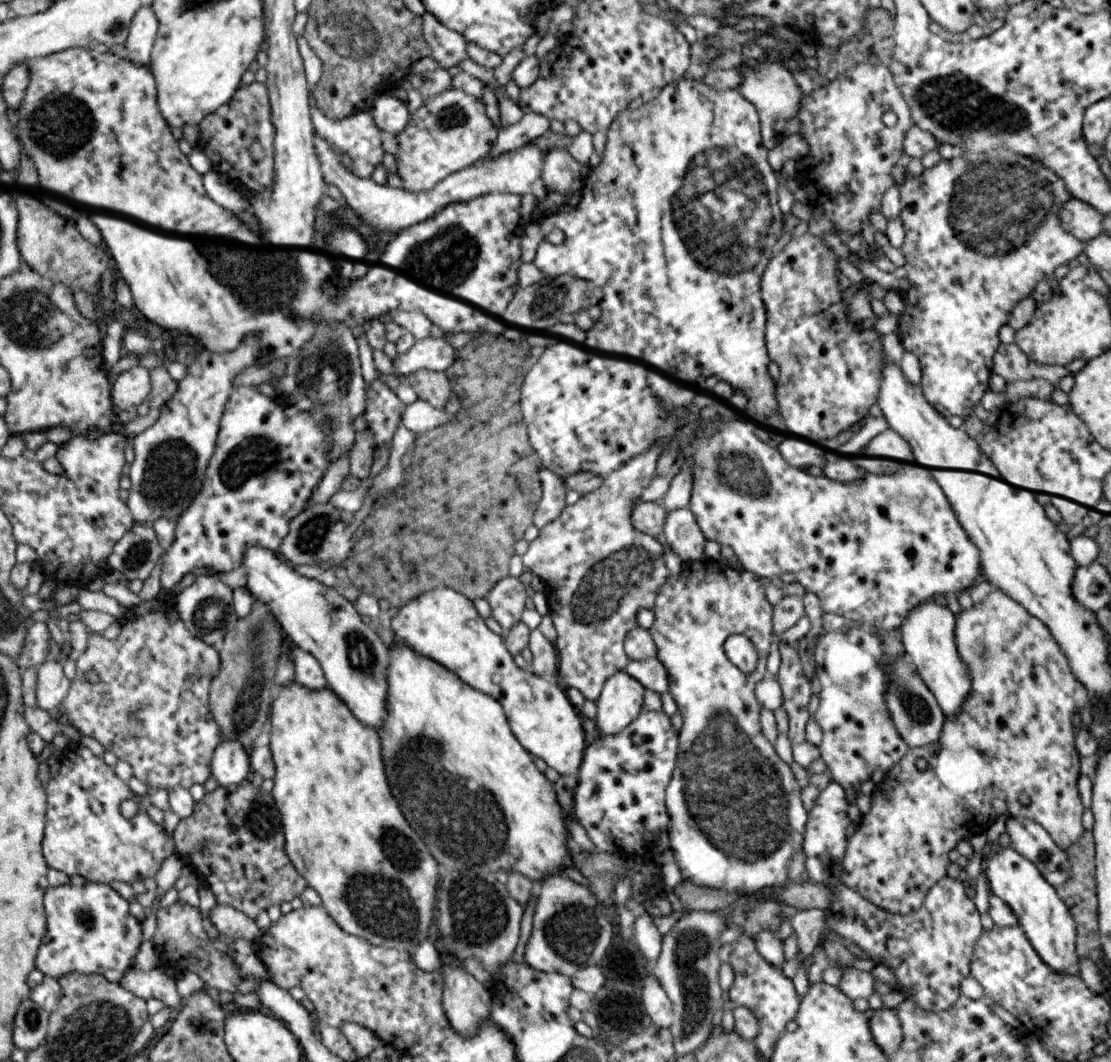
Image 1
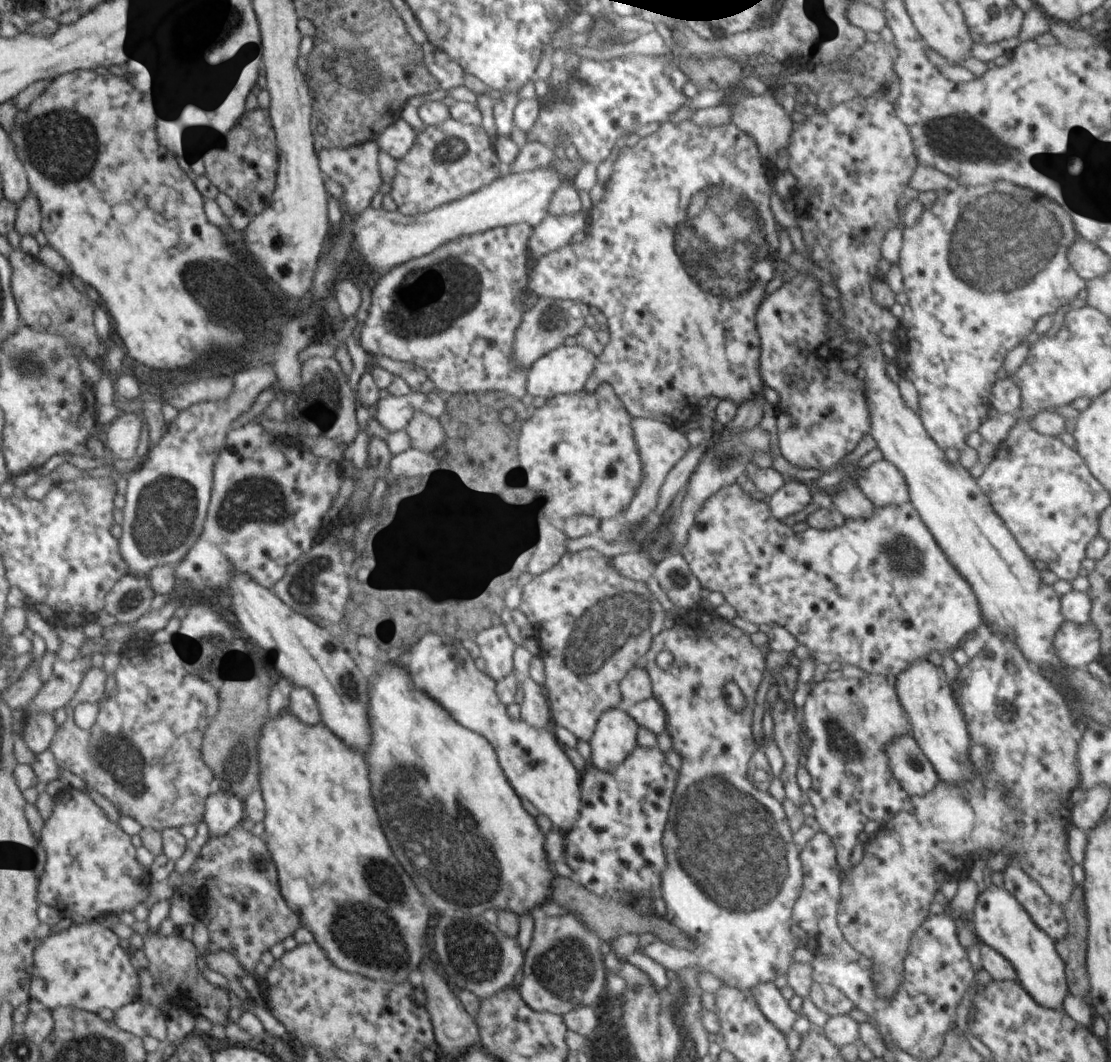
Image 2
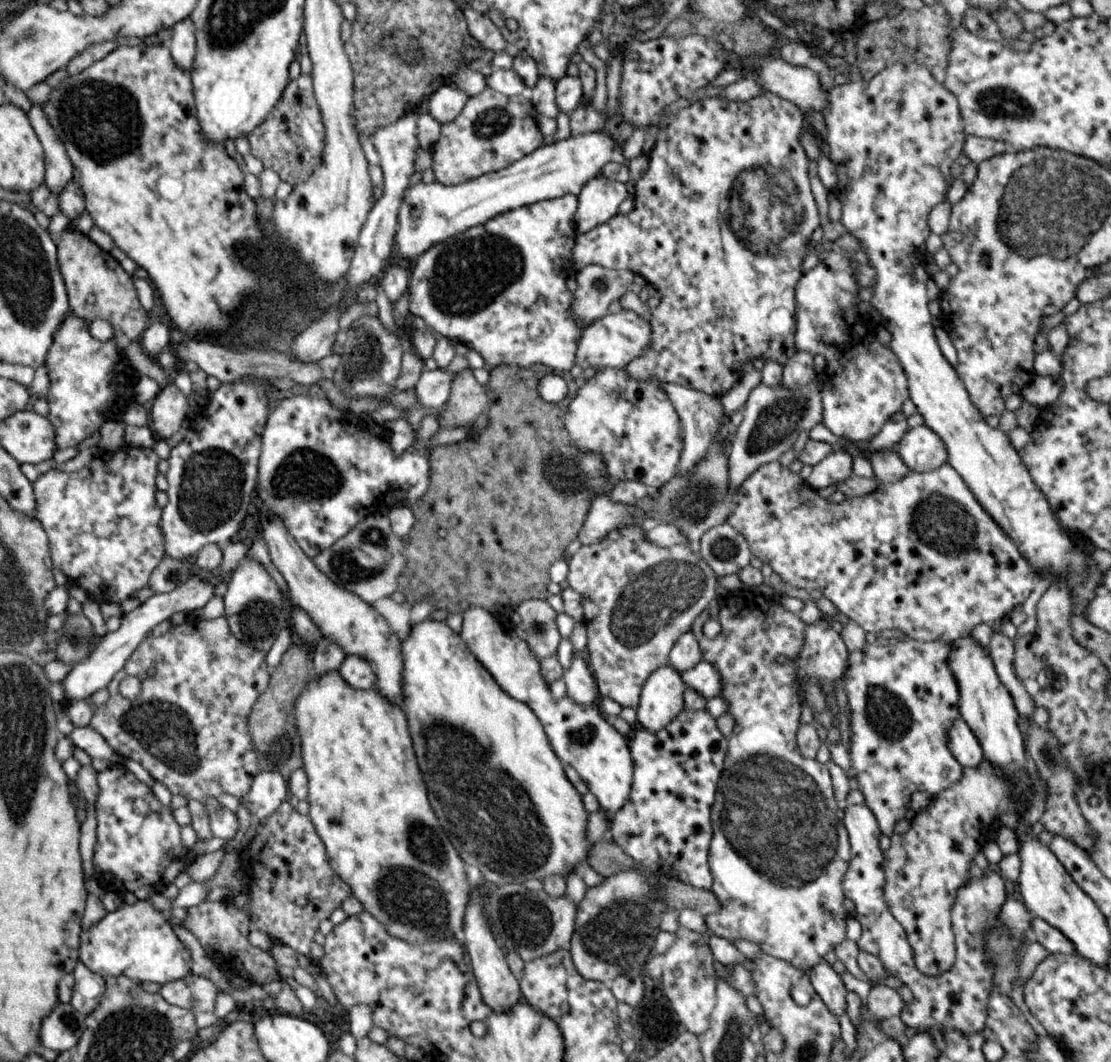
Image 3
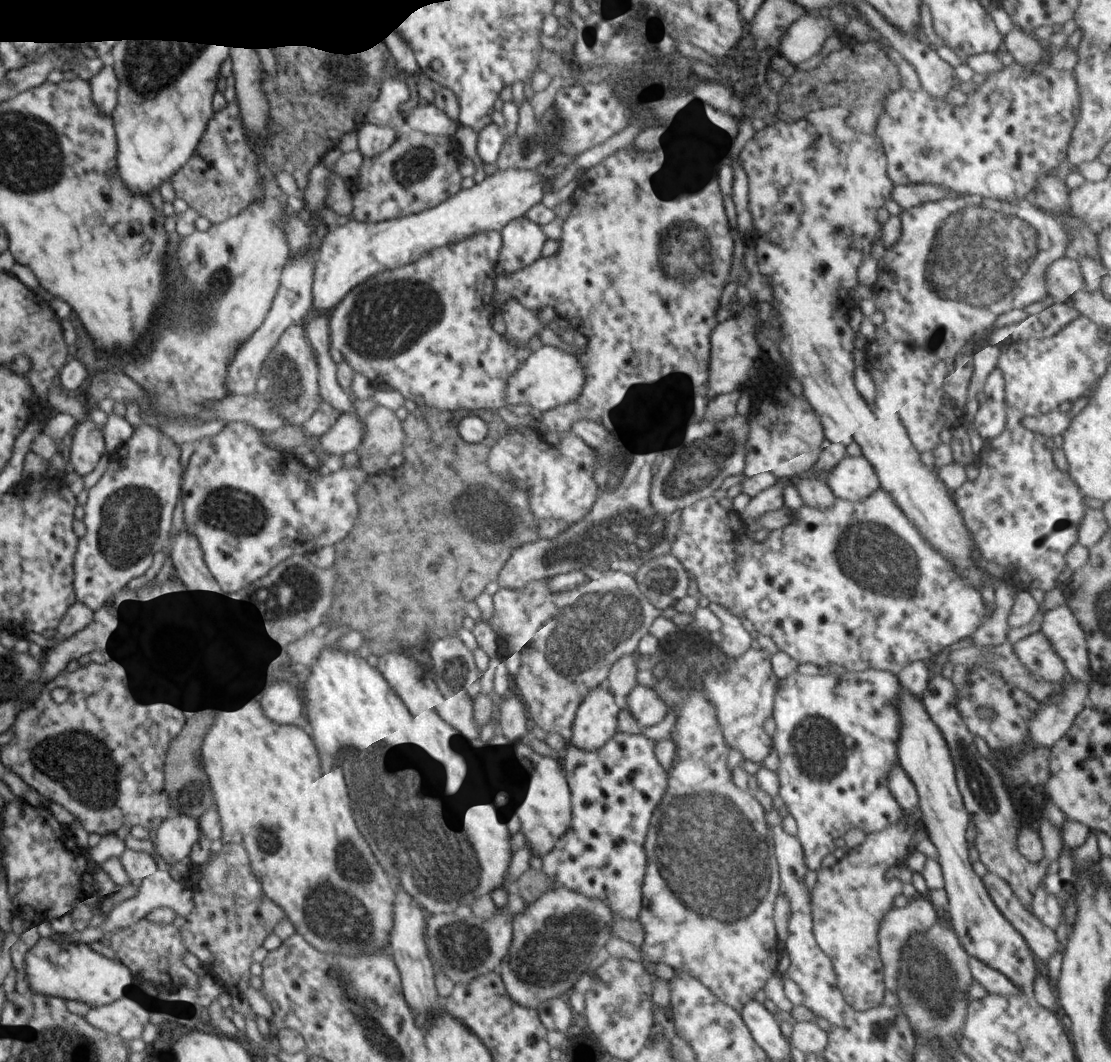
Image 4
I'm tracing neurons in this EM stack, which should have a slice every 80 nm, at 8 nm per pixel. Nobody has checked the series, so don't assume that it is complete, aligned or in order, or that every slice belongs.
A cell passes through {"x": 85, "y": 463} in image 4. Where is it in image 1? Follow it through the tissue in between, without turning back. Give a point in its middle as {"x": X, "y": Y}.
{"x": 134, "y": 386}

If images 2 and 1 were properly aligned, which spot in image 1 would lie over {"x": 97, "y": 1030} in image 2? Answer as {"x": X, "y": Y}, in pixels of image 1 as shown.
{"x": 102, "y": 993}

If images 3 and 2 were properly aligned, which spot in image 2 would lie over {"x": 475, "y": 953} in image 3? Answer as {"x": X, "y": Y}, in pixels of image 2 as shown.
{"x": 424, "y": 981}

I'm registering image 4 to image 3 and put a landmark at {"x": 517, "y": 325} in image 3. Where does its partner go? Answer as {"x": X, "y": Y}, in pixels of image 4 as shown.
{"x": 441, "y": 365}

